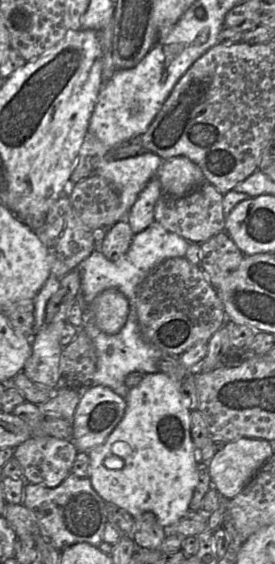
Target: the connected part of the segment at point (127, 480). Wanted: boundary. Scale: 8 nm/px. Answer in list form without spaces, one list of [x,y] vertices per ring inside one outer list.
[[[156,372],[149,373],[136,386],[129,389],[125,398],[125,413],[118,425],[108,435],[105,442],[99,446],[92,448],[88,452],[90,459],[90,481],[93,489],[105,501],[111,502],[129,512],[134,518],[140,516],[144,512],[152,512],[155,514],[158,523],[167,527],[177,522],[190,508],[189,504],[192,499],[195,487],[198,483],[198,470],[195,459],[195,446],[191,439],[190,433],[190,410],[184,404],[180,393],[181,383],[176,378],[171,378],[165,373]]]

